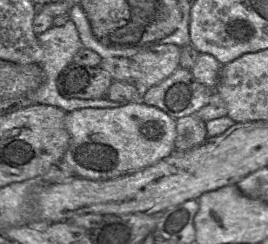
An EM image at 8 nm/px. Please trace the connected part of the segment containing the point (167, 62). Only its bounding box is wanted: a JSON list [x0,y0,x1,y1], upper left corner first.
[129,44,180,95]

